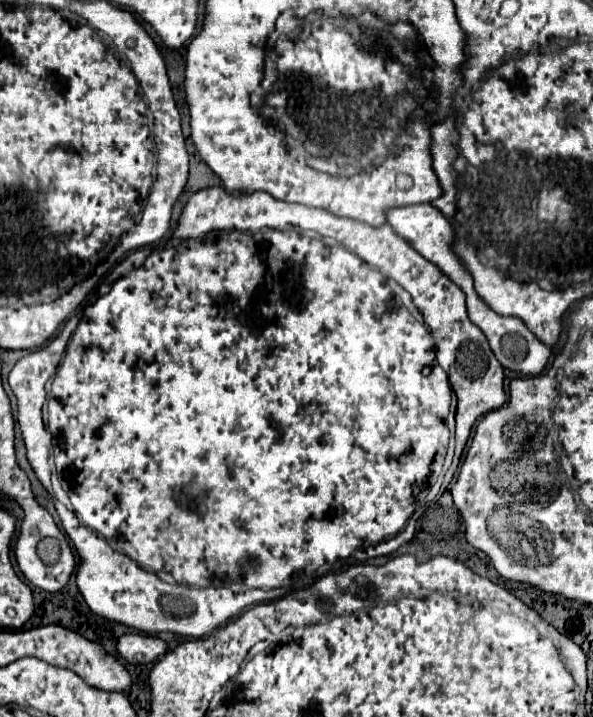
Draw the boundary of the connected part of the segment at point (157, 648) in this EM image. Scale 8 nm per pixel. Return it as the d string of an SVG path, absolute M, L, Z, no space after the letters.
M124 634L118 638L116 648L132 664L150 664L168 652L168 644L162 638L148 634Z

